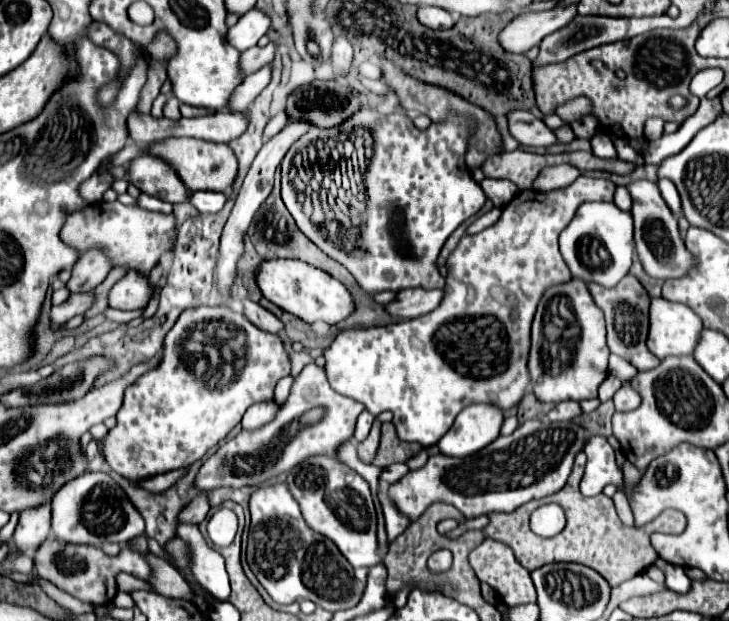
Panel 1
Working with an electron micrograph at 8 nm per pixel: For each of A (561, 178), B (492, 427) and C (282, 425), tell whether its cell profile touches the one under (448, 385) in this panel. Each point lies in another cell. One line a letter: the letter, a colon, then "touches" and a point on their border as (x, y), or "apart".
A: touches (558, 188)
B: touches (465, 408)
C: touches (340, 392)

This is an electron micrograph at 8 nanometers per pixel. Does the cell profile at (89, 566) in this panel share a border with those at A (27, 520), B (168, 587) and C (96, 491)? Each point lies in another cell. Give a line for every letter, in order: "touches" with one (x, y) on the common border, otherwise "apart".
A: touches (41, 544)
B: touches (147, 563)
C: touches (74, 543)

